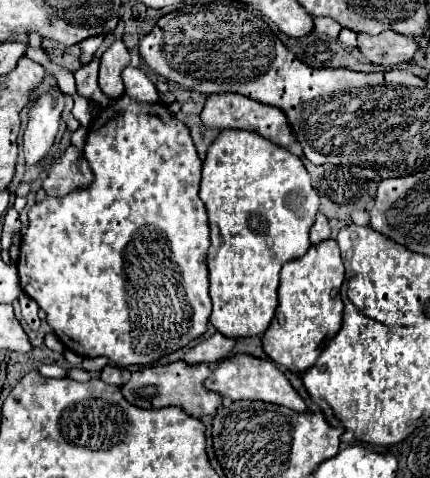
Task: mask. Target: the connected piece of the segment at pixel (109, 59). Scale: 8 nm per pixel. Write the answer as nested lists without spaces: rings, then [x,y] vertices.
[[[116,40],[102,54],[102,58],[100,58],[100,86],[108,98],[118,98],[124,94],[124,84],[122,84],[120,74],[128,64],[130,64],[130,54],[122,40]]]

